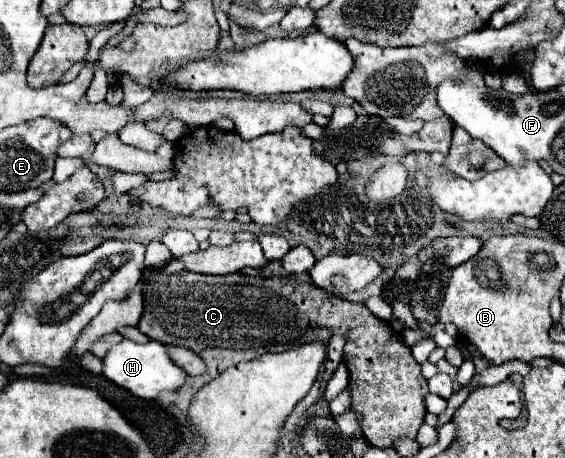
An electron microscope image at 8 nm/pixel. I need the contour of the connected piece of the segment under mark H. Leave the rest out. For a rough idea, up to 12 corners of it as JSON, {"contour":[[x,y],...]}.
{"contour":[[125,338],[103,374],[147,400],[175,392],[187,372],[155,340]]}

